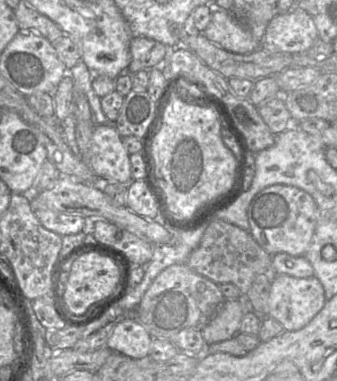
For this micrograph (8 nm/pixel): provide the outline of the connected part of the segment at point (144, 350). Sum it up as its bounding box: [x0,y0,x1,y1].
[106,317,153,359]

